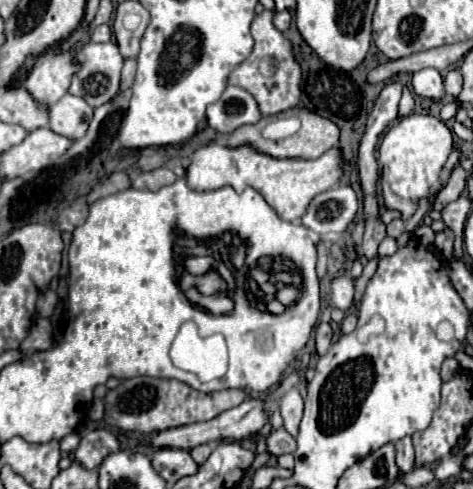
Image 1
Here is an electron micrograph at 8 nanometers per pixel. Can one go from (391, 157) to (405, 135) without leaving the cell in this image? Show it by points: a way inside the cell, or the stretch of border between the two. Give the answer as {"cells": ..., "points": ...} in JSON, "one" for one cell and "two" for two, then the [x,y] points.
{"cells":"one","points":[[389,155],[395,150]]}

